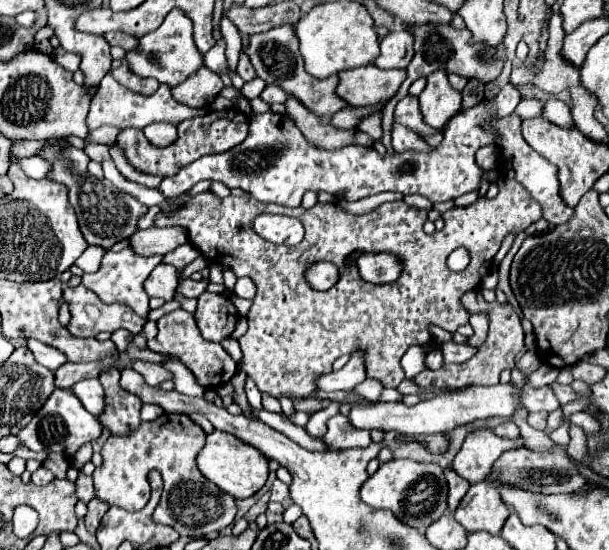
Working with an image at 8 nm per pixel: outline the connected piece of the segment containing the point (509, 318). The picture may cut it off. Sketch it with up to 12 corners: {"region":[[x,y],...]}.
{"region":[[481,288],[464,306],[490,314],[478,354],[414,378],[422,388],[498,384],[524,348],[520,316],[506,302],[486,302]]}

